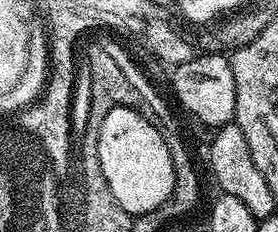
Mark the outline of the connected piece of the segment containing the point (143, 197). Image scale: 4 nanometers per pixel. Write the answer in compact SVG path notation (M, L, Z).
M127 106L115 107L107 111L103 123L97 126L98 159L103 176L110 187L111 195L119 207L130 215L150 213L160 208L172 195L175 187L175 171L172 170L171 154L164 137L139 112Z

